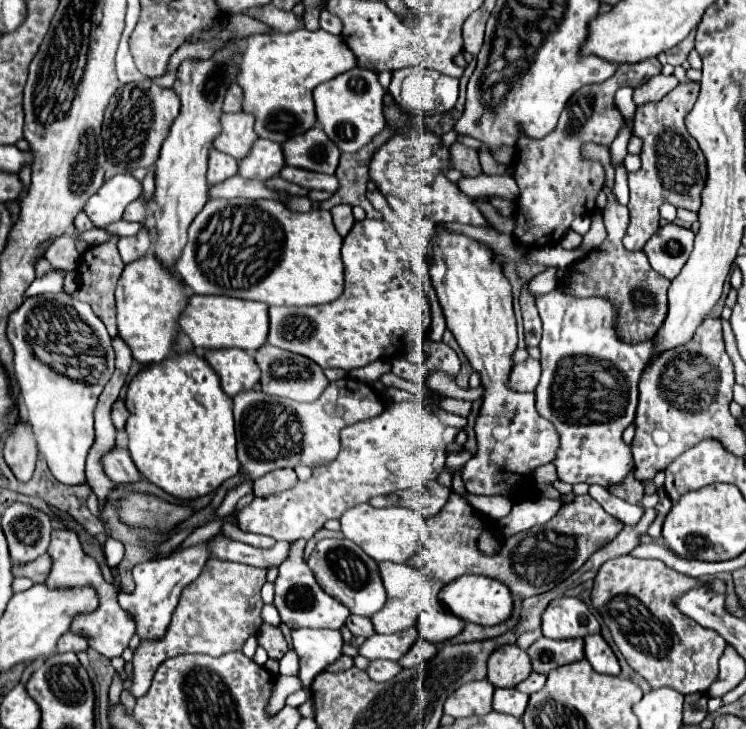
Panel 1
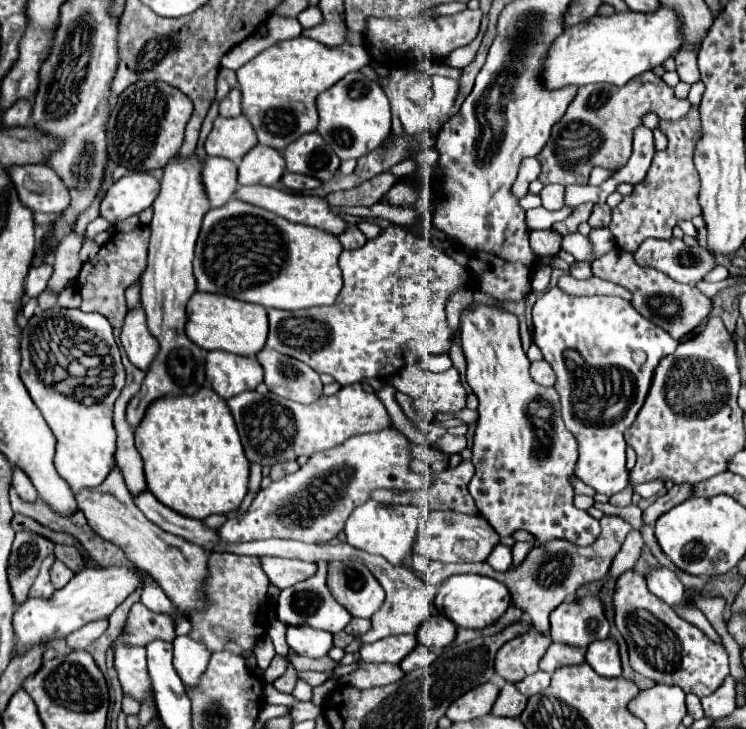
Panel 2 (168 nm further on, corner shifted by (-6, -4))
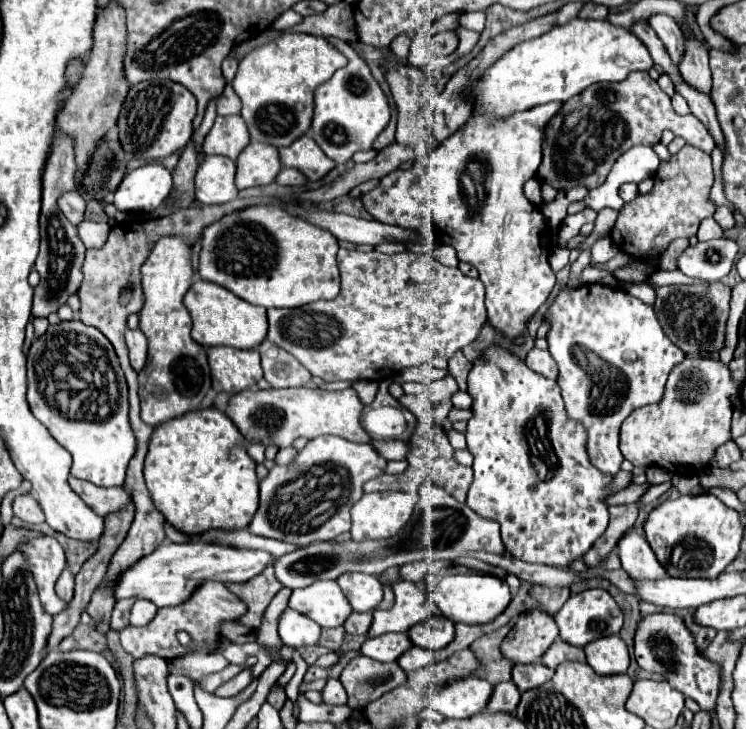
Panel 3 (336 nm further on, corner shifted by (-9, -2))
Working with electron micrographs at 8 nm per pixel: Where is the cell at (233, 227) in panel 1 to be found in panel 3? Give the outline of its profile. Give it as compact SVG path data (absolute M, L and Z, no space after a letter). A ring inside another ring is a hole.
M256 205L206 227L198 273L204 281L222 285L252 305L295 309L338 295L336 253L338 241L326 229L288 215L284 207Z

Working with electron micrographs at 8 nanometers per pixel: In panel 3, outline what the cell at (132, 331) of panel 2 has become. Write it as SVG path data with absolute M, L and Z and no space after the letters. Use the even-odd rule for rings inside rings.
M140 329L136 331L126 331L126 347L128 347L128 357L130 365L134 371L142 371L146 363L146 351L148 351L148 341Z

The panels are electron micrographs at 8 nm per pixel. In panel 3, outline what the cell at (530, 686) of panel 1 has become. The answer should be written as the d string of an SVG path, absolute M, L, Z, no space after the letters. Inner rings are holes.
M530 663L530 665L514 665L512 667L512 681L520 691L534 689L546 681L550 681L554 675L554 669L542 665L542 663Z

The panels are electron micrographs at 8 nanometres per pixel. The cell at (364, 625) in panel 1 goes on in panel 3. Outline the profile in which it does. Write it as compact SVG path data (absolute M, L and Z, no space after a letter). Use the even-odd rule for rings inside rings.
M352 613L346 621L344 621L344 629L350 635L366 635L368 629L372 625L372 613Z

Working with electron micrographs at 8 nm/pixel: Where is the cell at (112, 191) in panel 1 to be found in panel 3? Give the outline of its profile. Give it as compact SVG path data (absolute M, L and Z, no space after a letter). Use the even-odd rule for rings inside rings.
M150 163L126 175L114 195L114 205L120 211L154 211L164 203L170 191L172 173L160 163Z

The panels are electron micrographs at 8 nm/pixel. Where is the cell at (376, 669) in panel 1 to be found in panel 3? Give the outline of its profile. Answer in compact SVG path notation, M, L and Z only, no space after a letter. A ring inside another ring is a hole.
M364 655L354 657L340 673L340 683L348 693L348 705L352 709L364 709L364 705L380 699L404 681L406 673L396 661L380 663Z

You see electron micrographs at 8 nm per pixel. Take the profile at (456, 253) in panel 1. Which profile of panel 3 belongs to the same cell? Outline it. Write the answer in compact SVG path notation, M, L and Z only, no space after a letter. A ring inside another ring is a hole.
M490 347L480 353L468 377L468 393L472 397L472 417L466 423L464 435L466 449L474 457L474 481L468 489L466 505L500 523L504 549L514 559L536 565L570 567L570 563L582 559L592 543L606 531L606 499L612 495L608 485L614 479L590 463L586 453L586 429L580 421L566 415L556 381L534 373L522 359L506 349Z

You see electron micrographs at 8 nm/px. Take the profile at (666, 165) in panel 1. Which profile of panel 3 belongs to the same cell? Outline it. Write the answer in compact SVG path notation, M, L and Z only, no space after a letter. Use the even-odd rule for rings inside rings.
M686 145L670 161L662 161L654 179L654 189L648 195L638 195L634 201L626 203L618 215L618 221L610 233L616 247L632 257L650 257L664 253L668 245L678 239L696 237L702 219L714 215L716 207L708 201L708 193L714 183L712 159L708 153Z

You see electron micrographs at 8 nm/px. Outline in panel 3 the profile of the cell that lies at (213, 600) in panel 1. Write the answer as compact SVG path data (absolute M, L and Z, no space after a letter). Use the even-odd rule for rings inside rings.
M270 567L264 569L264 573L260 573L258 577L254 577L254 581L248 581L246 585L228 585L228 589L248 605L248 613L240 617L238 623L258 629L268 603L282 589L282 583L276 579L274 567Z

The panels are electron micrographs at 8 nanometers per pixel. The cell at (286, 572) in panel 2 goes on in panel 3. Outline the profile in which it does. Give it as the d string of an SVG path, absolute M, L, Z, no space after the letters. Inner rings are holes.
M426 479L420 485L420 501L414 507L414 513L400 535L390 539L368 539L368 541L324 541L312 543L306 549L296 549L288 555L282 555L274 563L274 571L278 581L288 589L308 587L318 579L338 579L348 571L362 571L370 575L380 575L392 565L404 565L412 561L438 561L438 559L456 559L456 557L476 557L490 565L502 567L506 573L516 575L520 581L542 585L542 587L570 587L580 583L580 579L572 569L550 569L544 565L530 565L524 561L514 561L514 557L506 557L502 553L500 525L492 519L486 519L474 513L464 503L456 501L444 487Z

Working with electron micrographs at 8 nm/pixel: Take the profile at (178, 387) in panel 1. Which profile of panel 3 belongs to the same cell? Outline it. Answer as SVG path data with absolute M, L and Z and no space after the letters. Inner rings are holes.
M206 407L154 429L144 463L144 479L154 507L164 515L168 525L186 535L202 535L210 529L234 531L250 525L258 509L258 479L254 467L256 463L246 453L246 439L238 427L216 407Z

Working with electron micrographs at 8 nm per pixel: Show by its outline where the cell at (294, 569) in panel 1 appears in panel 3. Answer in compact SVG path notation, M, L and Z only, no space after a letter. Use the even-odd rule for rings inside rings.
M316 581L306 589L292 591L290 607L314 619L320 627L338 627L352 613L336 581Z

